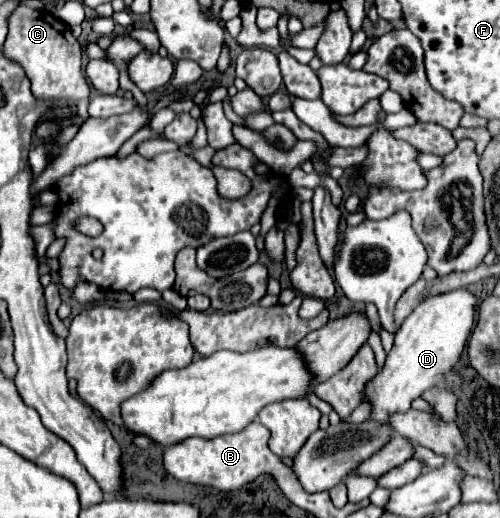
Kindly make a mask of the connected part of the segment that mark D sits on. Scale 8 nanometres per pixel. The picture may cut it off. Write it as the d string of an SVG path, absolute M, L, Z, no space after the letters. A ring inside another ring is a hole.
M466 288L430 296L414 308L414 312L402 322L384 368L366 386L366 400L374 406L372 420L388 422L390 412L404 412L424 390L442 384L446 372L460 362L462 350L474 330L476 310L478 300Z

